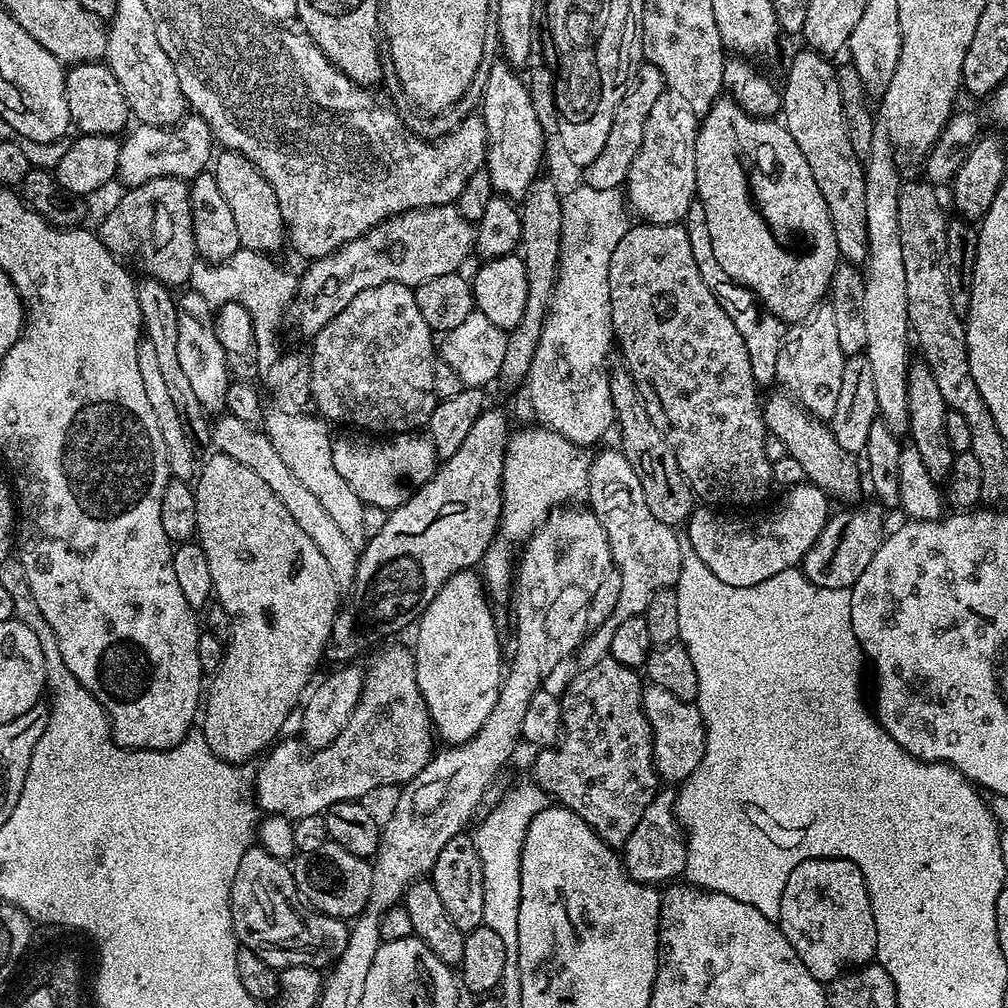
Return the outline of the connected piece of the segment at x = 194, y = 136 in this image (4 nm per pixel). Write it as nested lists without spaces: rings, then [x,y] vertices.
[[[185,115],[183,121],[175,126],[137,123],[135,127],[120,140],[116,171],[119,183],[124,183],[124,186],[128,188],[136,188],[142,182],[150,182],[154,178],[167,176],[191,182],[199,172],[209,167],[213,159],[214,137],[210,126],[201,116]]]

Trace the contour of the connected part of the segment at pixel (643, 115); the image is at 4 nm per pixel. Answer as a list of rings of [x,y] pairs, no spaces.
[[[641,63],[636,69],[636,76],[628,85],[626,94],[614,110],[610,134],[606,134],[606,146],[602,146],[598,158],[594,158],[594,162],[590,162],[582,170],[583,187],[594,190],[614,190],[627,181],[630,166],[642,146],[642,130],[646,130],[646,118],[650,118],[650,110],[654,107],[654,102],[658,102],[658,98],[665,90],[666,85],[660,71],[652,64]]]

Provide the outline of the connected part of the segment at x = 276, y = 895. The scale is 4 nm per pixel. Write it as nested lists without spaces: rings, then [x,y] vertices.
[[[259,846],[248,848],[242,862],[238,862],[238,874],[234,874],[232,883],[232,934],[243,947],[277,970],[290,966],[327,969],[346,950],[349,925],[315,910],[295,908],[292,899],[297,896],[296,883],[290,879],[285,861]]]

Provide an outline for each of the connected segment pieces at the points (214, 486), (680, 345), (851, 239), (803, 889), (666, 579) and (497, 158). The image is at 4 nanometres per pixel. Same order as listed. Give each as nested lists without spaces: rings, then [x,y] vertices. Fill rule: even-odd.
[[[212,454],[205,464],[203,461],[199,465],[194,491],[195,539],[202,550],[206,550],[212,590],[219,607],[226,610],[230,625],[224,657],[211,677],[212,685],[206,688],[202,731],[212,753],[240,766],[251,756],[259,757],[281,735],[280,727],[287,722],[292,707],[301,703],[309,687],[308,679],[332,639],[332,623],[342,604],[342,592],[334,582],[334,574],[330,574],[330,566],[326,566],[326,558],[322,558],[318,546],[310,542],[310,534],[305,534],[298,522],[290,518],[286,506],[270,494],[270,486],[266,486],[254,470],[229,456]]]
[[[636,222],[628,229],[628,233],[622,238],[622,242],[618,242],[618,247],[614,250],[614,255],[610,257],[610,310],[612,311],[612,335],[615,343],[618,345],[618,352],[624,355],[622,360],[623,367],[627,368],[628,372],[634,378],[638,394],[642,398],[642,402],[646,406],[646,414],[650,414],[650,418],[654,422],[654,426],[658,426],[658,430],[666,438],[666,442],[670,446],[670,450],[674,450],[674,458],[678,458],[678,466],[682,470],[682,474],[686,478],[686,482],[692,488],[695,499],[703,502],[708,506],[724,506],[720,504],[729,504],[729,509],[744,510],[747,504],[756,504],[768,492],[768,487],[773,487],[772,479],[772,462],[768,461],[765,455],[765,447],[763,440],[766,435],[764,426],[764,413],[762,411],[762,396],[759,396],[758,385],[754,374],[750,370],[750,354],[746,354],[746,342],[742,342],[742,334],[738,334],[738,326],[734,326],[734,322],[730,322],[730,318],[726,314],[726,310],[722,310],[722,306],[714,298],[714,294],[706,286],[706,282],[702,282],[702,274],[698,274],[698,262],[694,262],[694,250],[690,250],[690,238],[686,234],[683,223],[675,224],[650,224],[647,222]]]
[[[803,50],[788,64],[788,77],[782,83],[782,123],[788,133],[798,142],[798,150],[806,162],[810,162],[810,171],[822,198],[826,198],[826,210],[834,226],[834,238],[838,242],[841,257],[848,262],[864,262],[868,259],[868,235],[866,234],[866,186],[864,185],[865,165],[856,156],[847,137],[846,118],[843,117],[842,94],[839,90],[839,78],[833,61],[820,52]]]
[[[807,860],[786,878],[786,890],[780,899],[780,919],[778,921],[786,942],[794,946],[794,954],[802,958],[802,966],[814,974],[821,982],[837,980],[849,970],[855,970],[871,961],[876,954],[876,923],[872,913],[872,899],[862,878],[862,870],[849,860]]]
[[[612,448],[592,456],[586,493],[587,507],[606,530],[612,563],[618,574],[622,574],[622,590],[618,590],[618,606],[614,606],[616,616],[610,614],[610,618],[606,618],[603,626],[605,633],[612,628],[618,630],[626,618],[643,616],[650,598],[654,598],[658,590],[676,585],[684,557],[680,549],[681,537],[676,537],[677,529],[666,522],[658,522],[658,518],[650,514],[638,474],[634,474],[623,452]]]
[[[497,59],[497,64],[489,63],[488,77],[484,80],[484,105],[478,109],[488,131],[488,154],[486,169],[493,184],[493,193],[509,198],[522,198],[528,193],[528,187],[541,175],[540,163],[544,160],[544,128],[540,125],[540,116],[536,113],[534,97],[528,93],[525,77],[513,68],[507,60]]]

